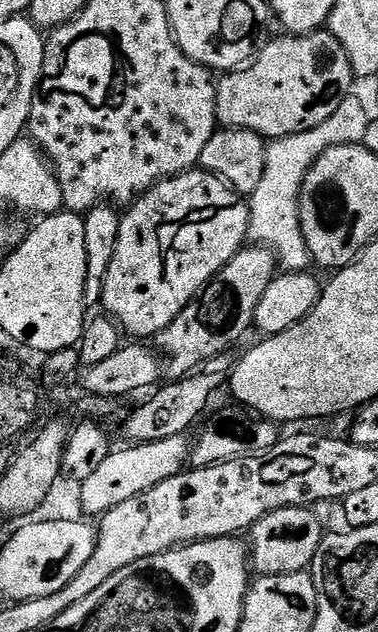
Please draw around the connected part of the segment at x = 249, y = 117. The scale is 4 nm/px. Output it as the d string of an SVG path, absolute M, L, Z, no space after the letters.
M330 31L307 32L310 32L307 36L282 34L286 36L272 41L271 44L263 43L260 51L249 63L225 73L221 77L222 80L217 81L216 110L218 124L221 127L247 128L271 141L284 138L288 134L300 134L300 130L312 130L312 126L320 126L320 122L336 114L340 102L344 102L346 97L351 95L353 88L350 87L356 84L352 62L348 62L348 54L344 54L344 46L336 42L336 38Z

